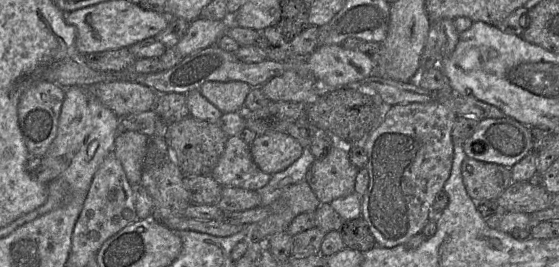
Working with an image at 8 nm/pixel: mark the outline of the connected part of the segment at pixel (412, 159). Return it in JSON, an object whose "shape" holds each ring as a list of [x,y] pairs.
{"shape":[[[439,102],[397,104],[386,107],[386,116],[364,141],[368,156],[369,185],[361,199],[361,217],[372,232],[376,245],[385,248],[405,244],[410,238],[422,233],[429,222],[429,211],[448,180],[454,155],[452,129],[457,114]]]}

